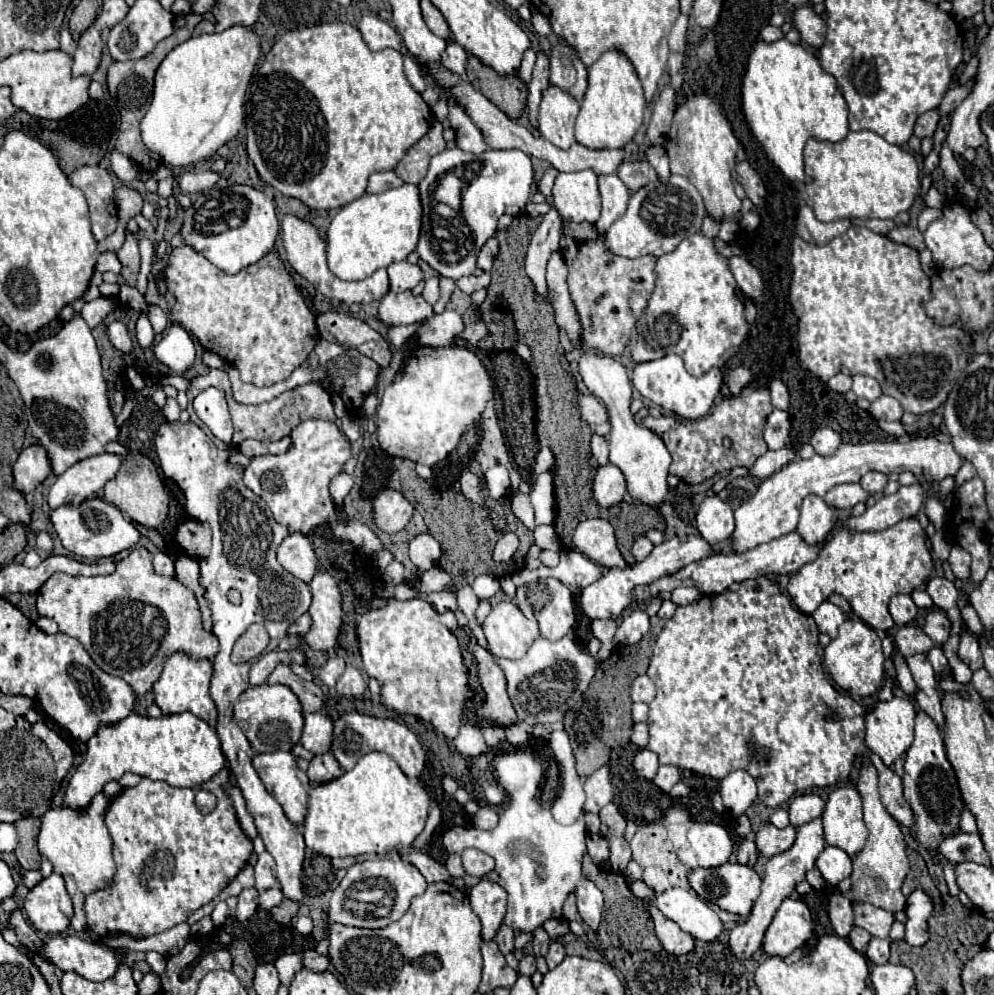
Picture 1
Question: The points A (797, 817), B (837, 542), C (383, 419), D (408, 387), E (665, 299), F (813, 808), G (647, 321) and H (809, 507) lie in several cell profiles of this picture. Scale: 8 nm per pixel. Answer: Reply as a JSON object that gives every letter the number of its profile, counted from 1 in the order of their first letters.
{"A":1,"B":2,"C":3,"D":3,"E":4,"F":1,"G":4,"H":5}

